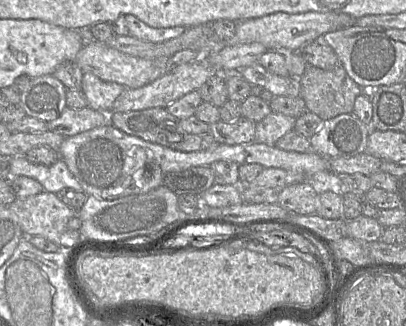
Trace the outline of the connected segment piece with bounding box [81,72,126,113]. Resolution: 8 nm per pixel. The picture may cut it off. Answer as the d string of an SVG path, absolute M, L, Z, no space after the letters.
M91 72L83 74L81 90L94 110L110 113L113 103L126 88L116 82L107 82Z

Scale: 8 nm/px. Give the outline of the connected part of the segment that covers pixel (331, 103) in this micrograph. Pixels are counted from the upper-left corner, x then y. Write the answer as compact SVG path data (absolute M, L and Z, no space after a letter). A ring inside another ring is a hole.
M338 65L331 70L308 66L299 77L300 97L305 101L306 110L318 115L323 121L340 114L352 113L356 97L361 94L361 87L357 85Z

